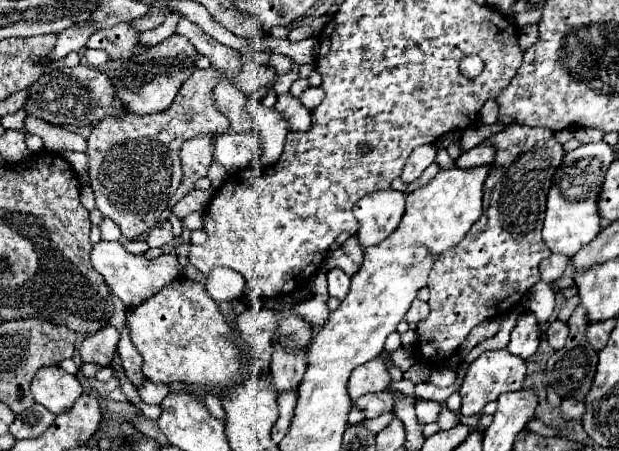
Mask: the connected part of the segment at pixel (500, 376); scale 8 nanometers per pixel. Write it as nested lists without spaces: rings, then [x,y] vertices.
[[[507,349],[483,353],[479,359],[475,359],[469,365],[469,371],[461,383],[461,391],[459,391],[463,399],[461,415],[479,415],[483,407],[489,401],[495,401],[499,395],[523,389],[523,381],[525,381],[525,361],[523,359],[511,355]]]

